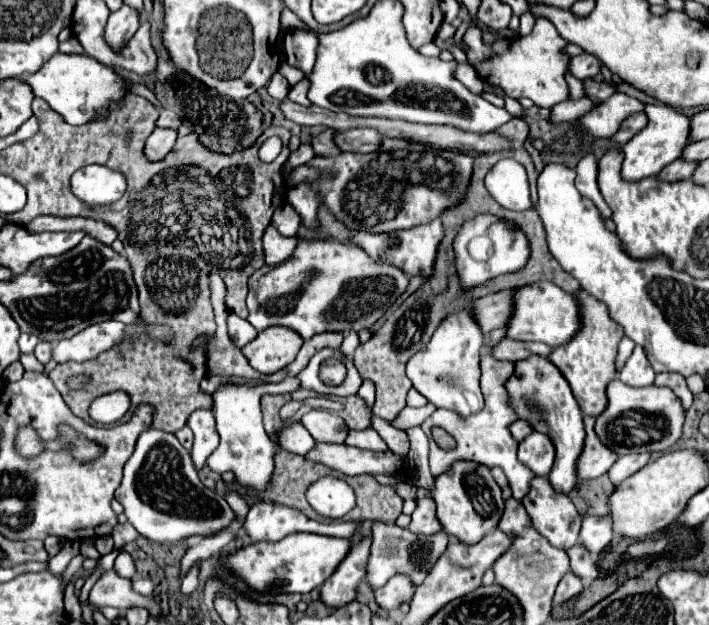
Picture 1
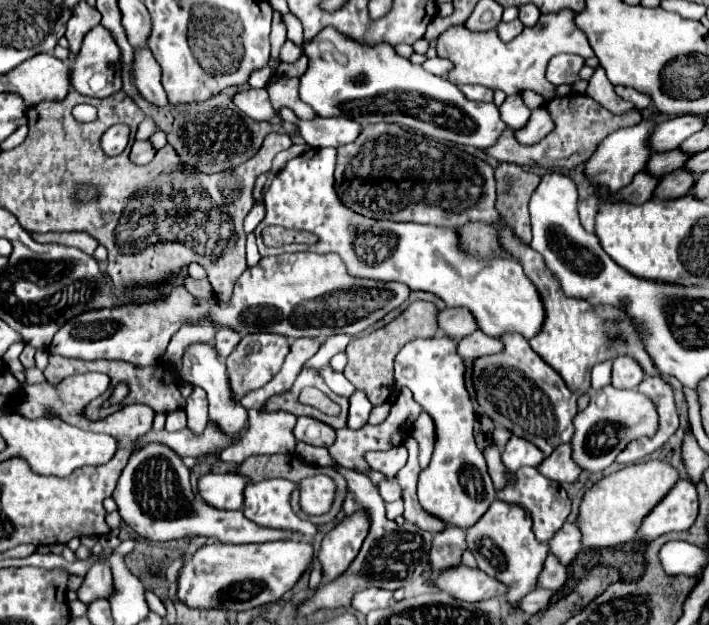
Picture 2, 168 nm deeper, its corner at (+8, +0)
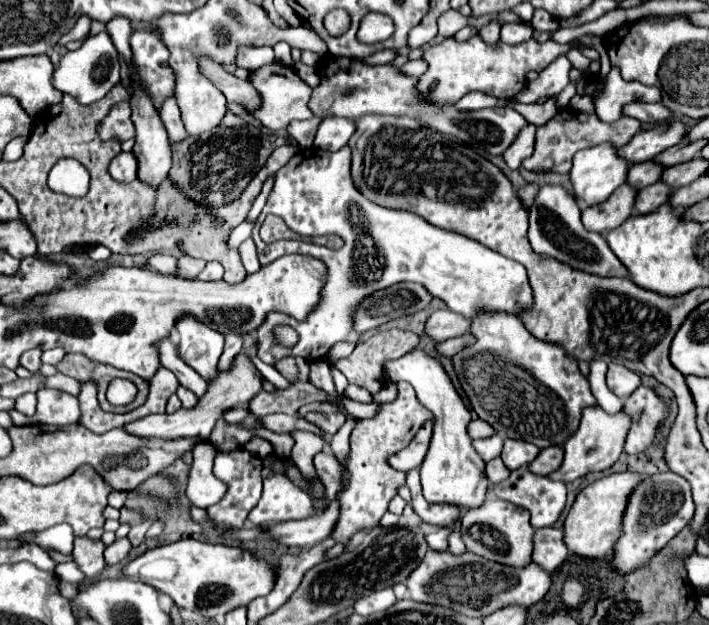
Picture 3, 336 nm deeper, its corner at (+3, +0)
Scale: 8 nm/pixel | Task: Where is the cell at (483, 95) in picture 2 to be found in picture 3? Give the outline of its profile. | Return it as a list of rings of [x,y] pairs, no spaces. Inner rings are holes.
[[[469,92],[455,104],[455,108],[459,108],[459,110],[479,110],[479,108],[499,106],[499,104],[501,104],[501,100],[497,100],[495,96],[485,96],[483,92]]]

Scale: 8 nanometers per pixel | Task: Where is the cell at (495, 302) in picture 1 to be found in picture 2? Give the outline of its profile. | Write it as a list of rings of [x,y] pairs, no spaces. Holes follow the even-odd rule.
[[[444,308],[438,314],[438,326],[442,334],[452,340],[462,340],[476,330],[476,322],[466,308]]]

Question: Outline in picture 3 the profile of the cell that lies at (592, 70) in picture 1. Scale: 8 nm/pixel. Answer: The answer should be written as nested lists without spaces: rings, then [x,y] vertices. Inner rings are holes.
[[[559,56],[555,58],[533,82],[529,82],[529,86],[525,86],[511,102],[523,102],[523,104],[533,104],[541,98],[547,96],[557,96],[561,90],[565,90],[571,82],[569,72],[571,72],[573,64],[569,62],[567,56]]]

